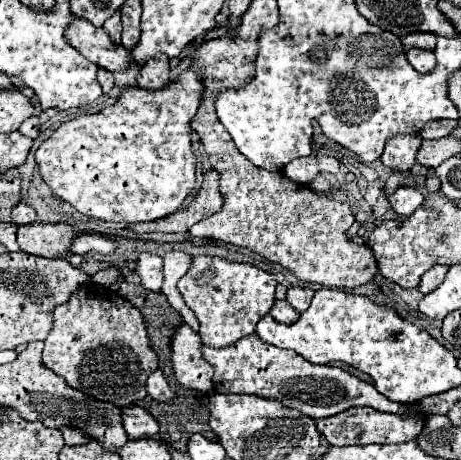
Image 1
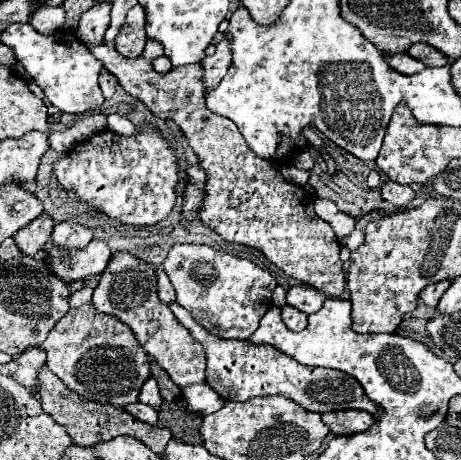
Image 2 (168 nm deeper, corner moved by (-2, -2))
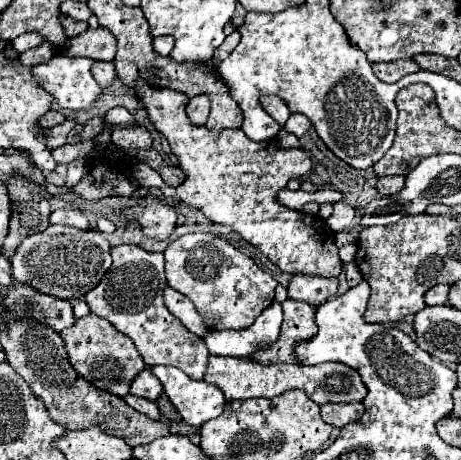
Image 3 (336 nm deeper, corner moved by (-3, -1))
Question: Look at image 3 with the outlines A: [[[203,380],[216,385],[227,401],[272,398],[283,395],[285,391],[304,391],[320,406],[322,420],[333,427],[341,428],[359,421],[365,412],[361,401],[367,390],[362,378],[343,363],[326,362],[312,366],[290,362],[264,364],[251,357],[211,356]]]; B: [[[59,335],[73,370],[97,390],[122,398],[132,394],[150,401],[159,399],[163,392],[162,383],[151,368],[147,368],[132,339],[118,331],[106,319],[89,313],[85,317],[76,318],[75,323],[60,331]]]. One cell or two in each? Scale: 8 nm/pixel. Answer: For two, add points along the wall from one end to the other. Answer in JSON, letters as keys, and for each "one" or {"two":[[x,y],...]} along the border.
{"A":{"two":[[360,402],[327,402],[320,406]]},"B":{"two":[[146,368],[131,381],[129,386],[130,393]]}}

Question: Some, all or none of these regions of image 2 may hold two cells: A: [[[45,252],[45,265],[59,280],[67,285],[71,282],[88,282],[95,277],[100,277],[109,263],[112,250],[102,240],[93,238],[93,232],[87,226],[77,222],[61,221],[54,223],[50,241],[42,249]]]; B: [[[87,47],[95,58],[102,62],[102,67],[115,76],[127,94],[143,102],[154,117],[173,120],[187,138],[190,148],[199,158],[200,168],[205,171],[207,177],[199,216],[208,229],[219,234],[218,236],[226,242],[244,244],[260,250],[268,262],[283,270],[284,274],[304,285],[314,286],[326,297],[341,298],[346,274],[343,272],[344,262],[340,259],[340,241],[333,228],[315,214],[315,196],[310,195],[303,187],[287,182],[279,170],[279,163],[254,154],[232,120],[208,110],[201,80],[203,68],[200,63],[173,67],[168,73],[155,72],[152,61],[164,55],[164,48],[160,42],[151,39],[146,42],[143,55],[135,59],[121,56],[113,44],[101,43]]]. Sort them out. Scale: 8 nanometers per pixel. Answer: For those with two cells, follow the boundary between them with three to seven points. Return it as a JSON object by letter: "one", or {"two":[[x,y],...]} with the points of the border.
{"A":{"two":[[94,238],[84,247],[60,246],[50,241]]},"B":"one"}

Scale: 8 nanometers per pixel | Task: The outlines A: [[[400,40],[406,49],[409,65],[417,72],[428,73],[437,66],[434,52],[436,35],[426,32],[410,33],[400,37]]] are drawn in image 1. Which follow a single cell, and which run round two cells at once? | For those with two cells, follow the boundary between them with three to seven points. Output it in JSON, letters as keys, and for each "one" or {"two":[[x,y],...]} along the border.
{"A":{"two":[[406,49],[417,47],[433,50]]}}

